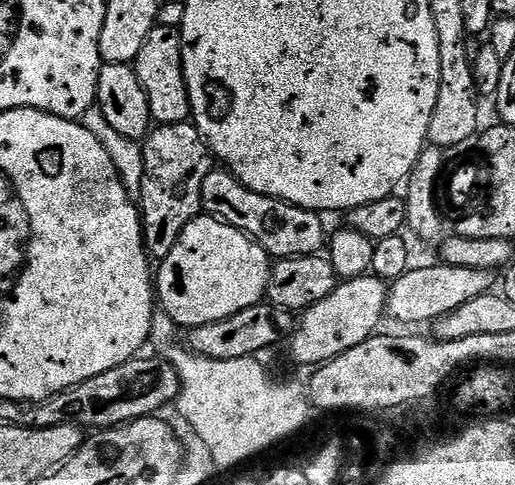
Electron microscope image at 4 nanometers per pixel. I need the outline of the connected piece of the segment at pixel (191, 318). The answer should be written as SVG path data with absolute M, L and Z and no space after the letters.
M201 216L190 220L186 228L182 228L182 236L178 236L178 244L159 263L154 274L154 285L158 302L176 322L177 327L191 328L202 324L214 324L214 320L226 320L226 316L234 316L234 312L242 312L251 306L265 301L268 292L268 277L273 263L268 254L253 238L242 233L217 218Z

